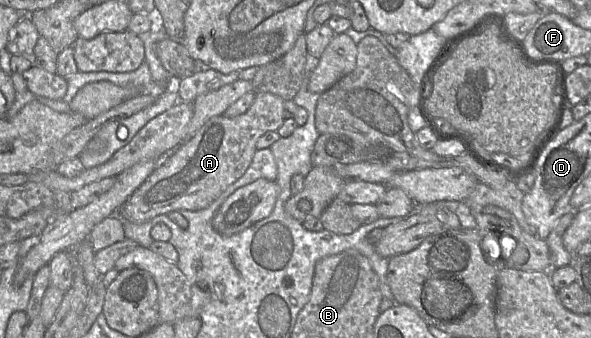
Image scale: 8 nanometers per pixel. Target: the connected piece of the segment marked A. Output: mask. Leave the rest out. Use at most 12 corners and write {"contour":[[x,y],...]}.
{"contour":[[284,99],[210,118],[120,207],[144,223],[208,207],[245,173]]}

